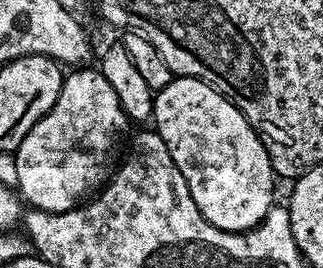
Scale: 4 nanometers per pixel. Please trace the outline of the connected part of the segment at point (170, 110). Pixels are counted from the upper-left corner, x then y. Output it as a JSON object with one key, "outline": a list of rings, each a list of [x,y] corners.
{"outline":[[[174,76],[167,87],[156,90],[151,121],[157,124],[155,132],[163,139],[171,159],[175,159],[175,167],[179,167],[183,179],[187,179],[191,199],[195,199],[195,207],[199,207],[207,223],[228,233],[245,233],[265,220],[275,204],[275,174],[269,152],[248,119],[218,89],[194,77]]]}

